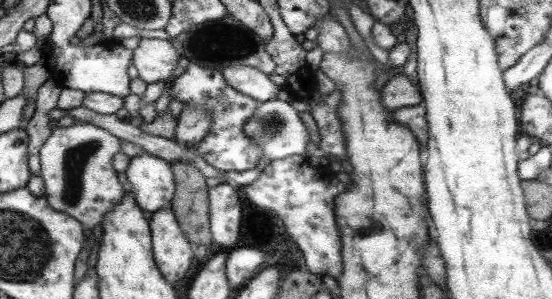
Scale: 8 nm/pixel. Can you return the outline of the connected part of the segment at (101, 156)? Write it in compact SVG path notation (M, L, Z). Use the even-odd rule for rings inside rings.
M77 121L67 127L57 127L40 151L41 176L45 186L45 198L55 210L70 214L79 219L91 230L95 224L102 224L105 214L113 210L121 198L125 197L123 185L117 178L118 172L113 168L113 157L121 152L121 140L91 122Z

